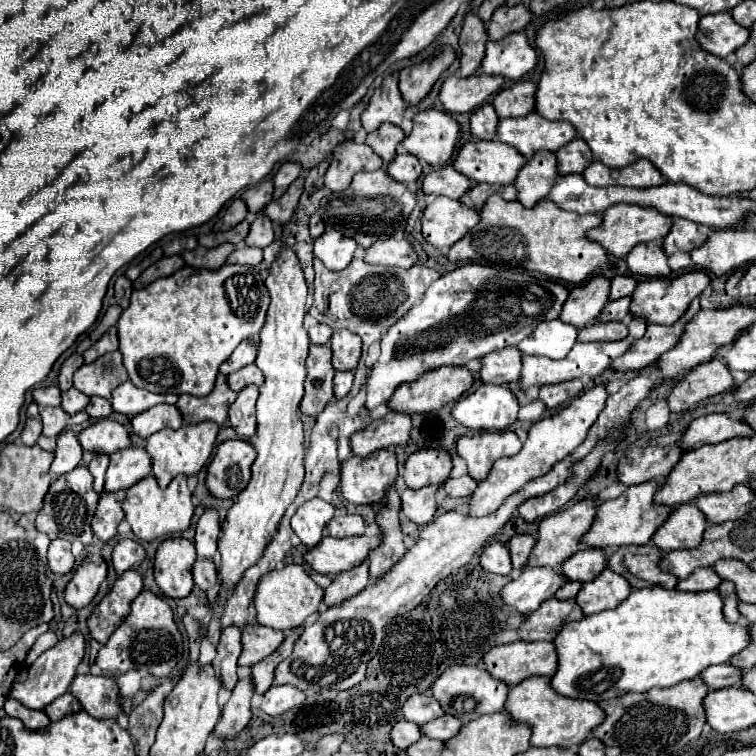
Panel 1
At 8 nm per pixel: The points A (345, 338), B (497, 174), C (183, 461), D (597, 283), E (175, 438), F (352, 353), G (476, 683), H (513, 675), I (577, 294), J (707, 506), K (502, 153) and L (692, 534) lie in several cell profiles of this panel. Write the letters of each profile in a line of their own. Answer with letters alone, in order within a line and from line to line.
A F
B K
C E
D I
G
H
J
L

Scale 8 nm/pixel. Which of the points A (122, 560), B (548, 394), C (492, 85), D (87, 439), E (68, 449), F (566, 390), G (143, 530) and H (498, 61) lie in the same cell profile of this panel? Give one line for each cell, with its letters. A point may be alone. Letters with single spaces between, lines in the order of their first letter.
A
B F
C
D
E
G
H

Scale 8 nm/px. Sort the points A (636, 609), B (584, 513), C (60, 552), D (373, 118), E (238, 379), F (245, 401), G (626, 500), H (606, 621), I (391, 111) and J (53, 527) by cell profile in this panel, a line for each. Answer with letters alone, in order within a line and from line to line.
A H
B
C
D I
E
F
G
J

